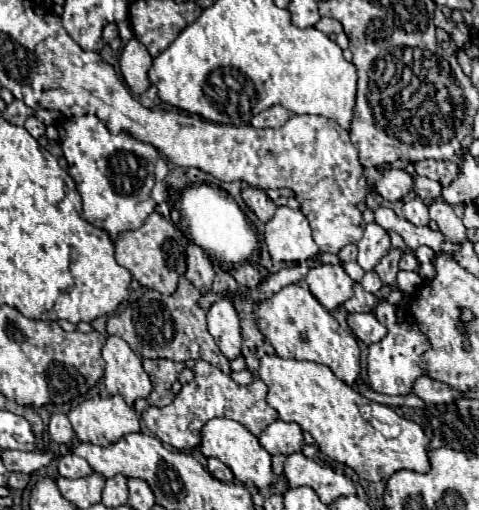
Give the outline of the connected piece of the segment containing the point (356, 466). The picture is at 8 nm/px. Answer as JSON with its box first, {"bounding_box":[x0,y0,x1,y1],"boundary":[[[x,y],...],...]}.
{"bounding_box":[258,355,430,481],"boundary":[[[262,355],[258,377],[268,387],[266,403],[278,411],[280,419],[298,423],[302,431],[308,431],[314,437],[324,455],[352,467],[360,479],[380,481],[388,479],[400,469],[410,469],[416,473],[426,473],[430,469],[426,451],[428,439],[422,427],[414,421],[398,417],[388,409],[388,417],[394,417],[396,425],[400,425],[400,435],[394,439],[386,439],[380,431],[376,431],[368,421],[360,417],[358,409],[366,403],[370,405],[370,401],[356,393],[350,385],[336,379],[326,365],[282,359],[278,355]]]}

